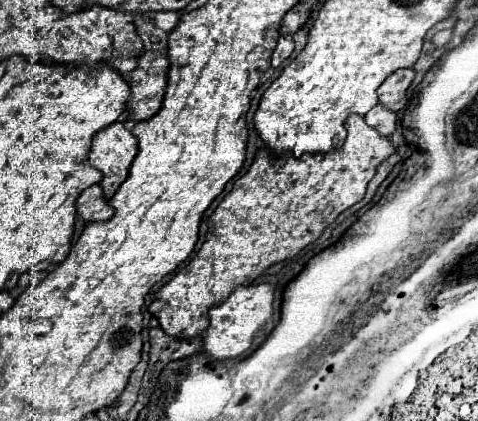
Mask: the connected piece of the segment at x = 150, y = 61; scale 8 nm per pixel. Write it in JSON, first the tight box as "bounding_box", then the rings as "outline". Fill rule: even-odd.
{"bounding_box":[127,51,169,121],"outline":[[[167,51],[145,52],[139,57],[137,69],[129,75],[131,99],[127,107],[131,109],[133,121],[151,119],[161,109],[169,66]]]}

